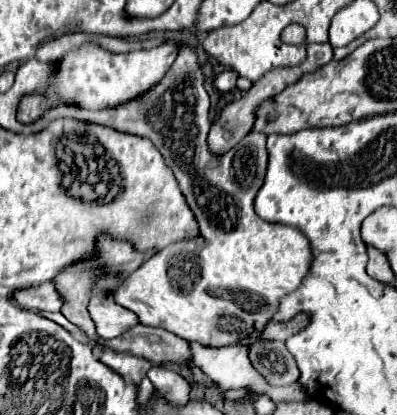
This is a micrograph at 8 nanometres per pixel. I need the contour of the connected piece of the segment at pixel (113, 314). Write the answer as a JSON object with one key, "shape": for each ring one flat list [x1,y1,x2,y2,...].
{"shape":[[96,291,90,297,90,315,96,323,96,333,104,339,118,337,138,323,136,315,118,305,108,291]]}

